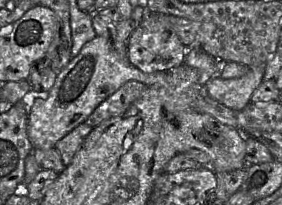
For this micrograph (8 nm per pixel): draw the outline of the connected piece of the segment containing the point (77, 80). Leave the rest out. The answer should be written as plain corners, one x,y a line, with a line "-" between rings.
96,36
87,42
76,56
71,57
68,64
58,72
55,83
47,94
29,98
25,105
28,109
28,137
32,151
25,160
23,186
31,182
42,169
36,159
35,150
55,148
60,139
76,126
84,123
102,101
130,80
140,81
146,86
165,84
166,72
141,71
128,59
122,59
107,39

